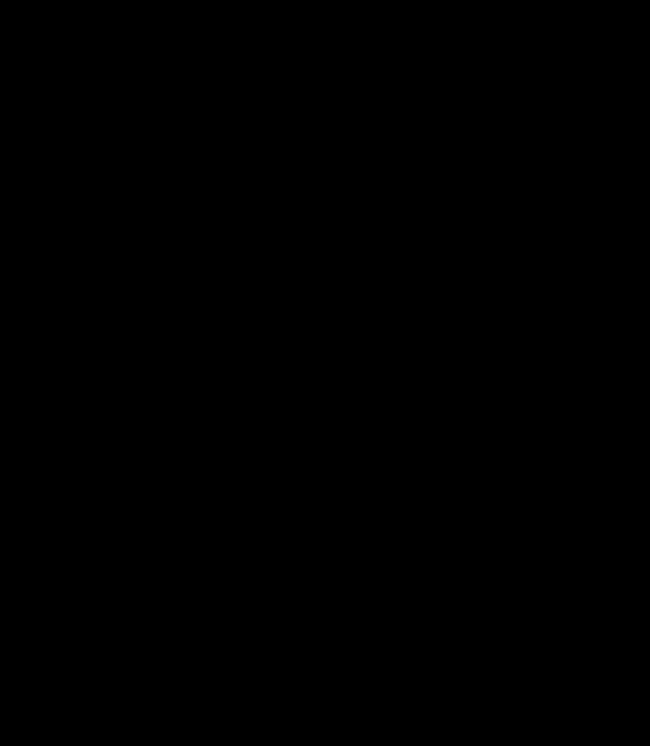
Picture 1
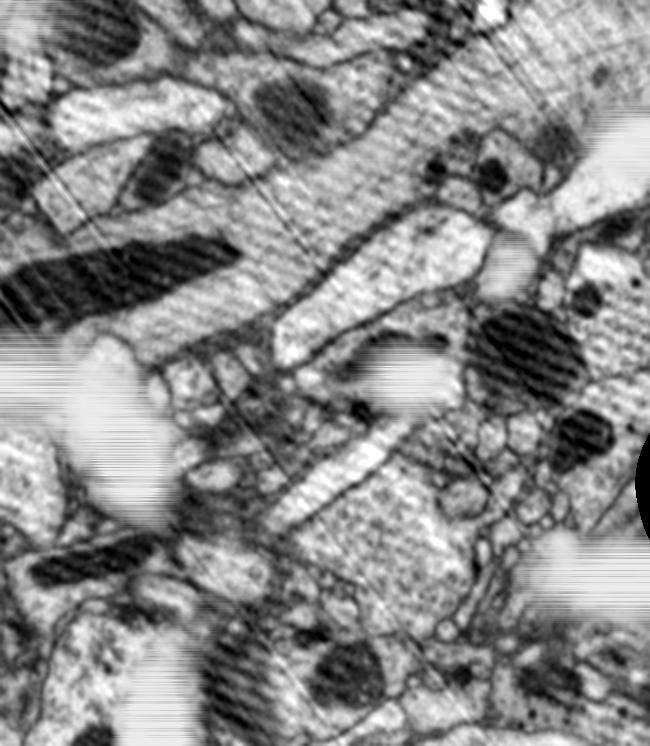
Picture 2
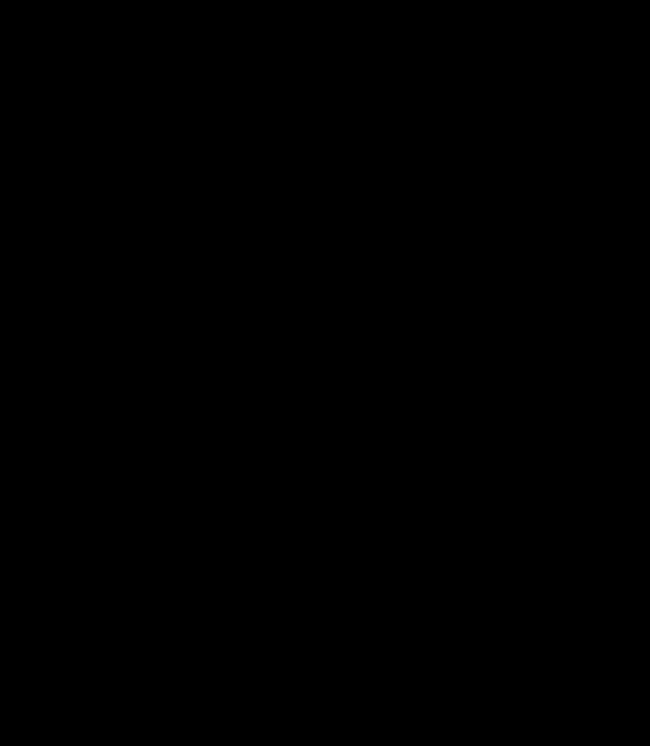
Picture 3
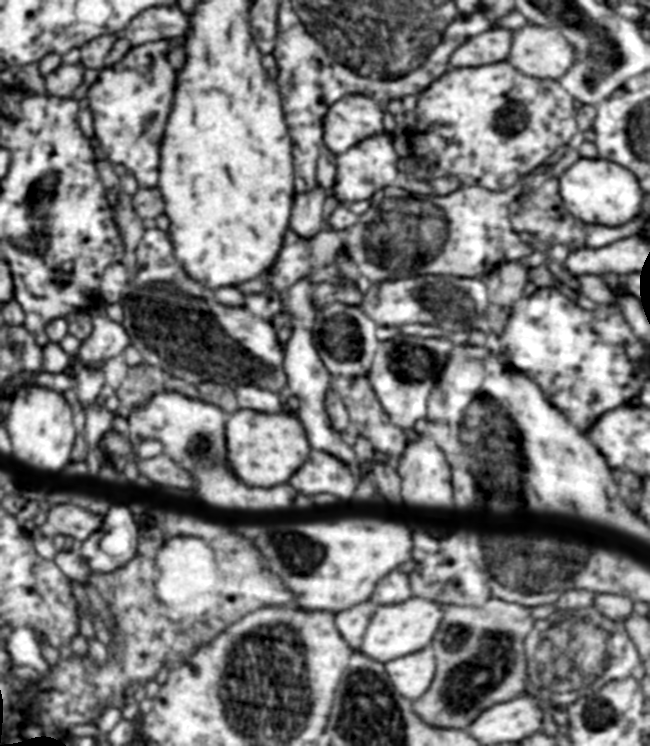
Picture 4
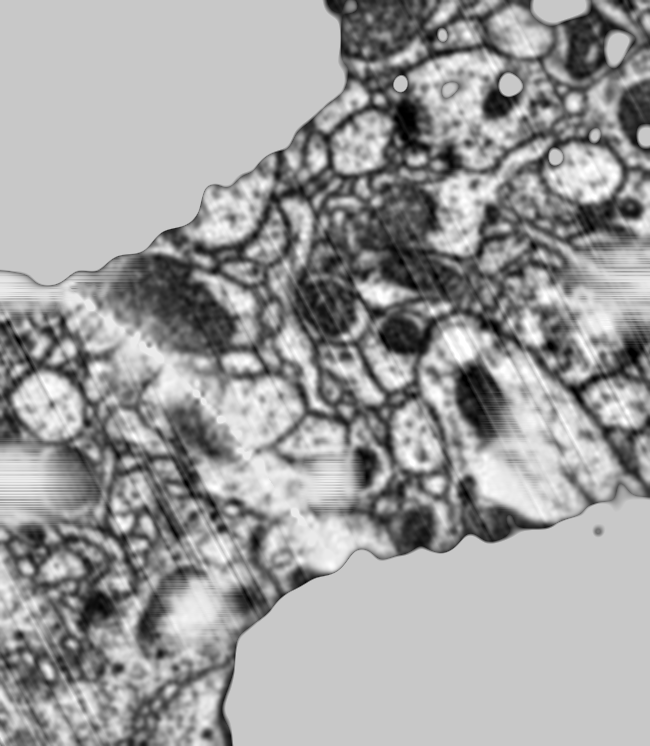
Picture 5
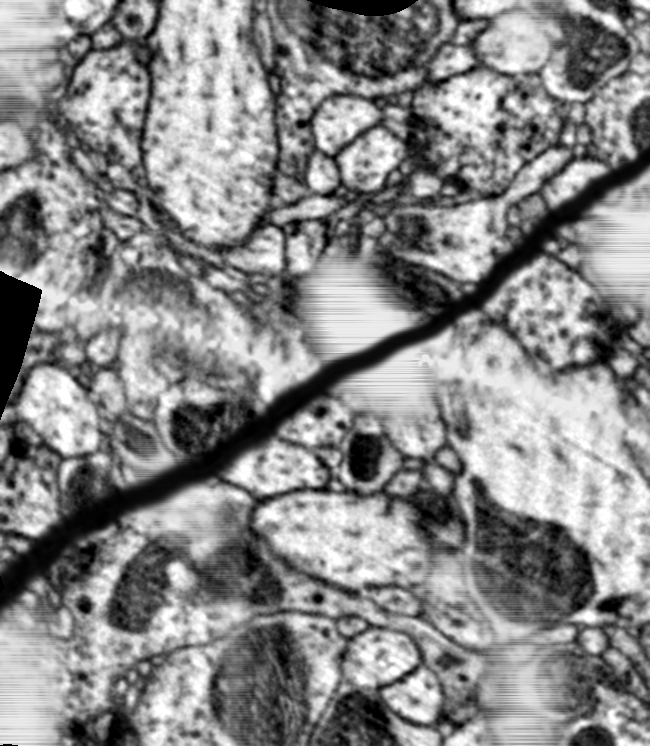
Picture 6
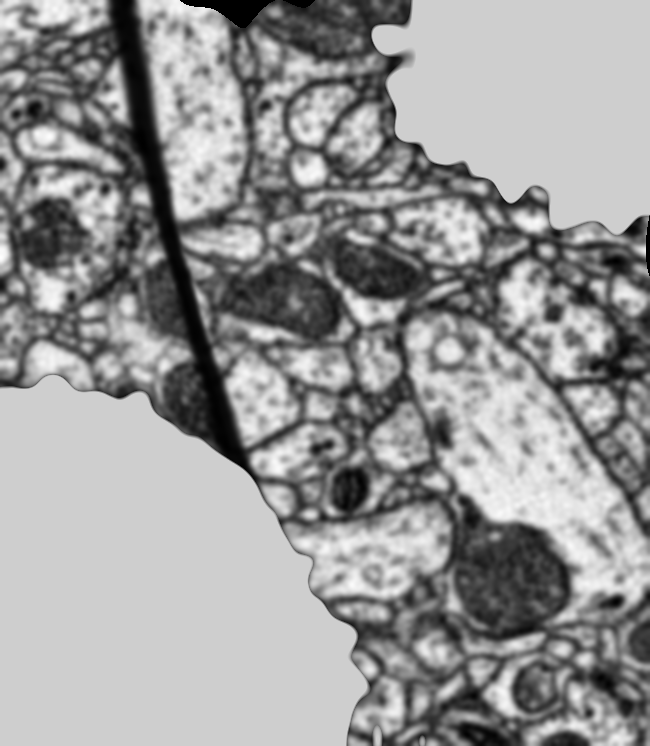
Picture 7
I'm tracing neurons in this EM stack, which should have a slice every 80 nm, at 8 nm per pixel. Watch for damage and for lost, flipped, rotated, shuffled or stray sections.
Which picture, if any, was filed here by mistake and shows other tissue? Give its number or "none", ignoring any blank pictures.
2

